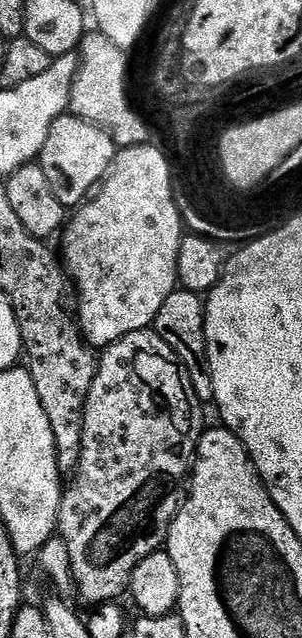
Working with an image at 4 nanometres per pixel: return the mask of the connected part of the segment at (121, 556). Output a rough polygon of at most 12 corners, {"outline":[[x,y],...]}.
{"outline":[[146,329],[100,352],[57,535],[120,600],[183,502],[201,407]]}

